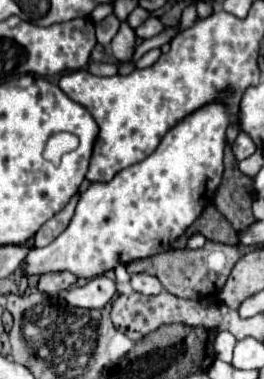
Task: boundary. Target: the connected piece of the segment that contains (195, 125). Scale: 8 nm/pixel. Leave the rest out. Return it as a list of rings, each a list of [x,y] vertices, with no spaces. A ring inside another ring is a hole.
[[[220,103],[204,105],[202,109],[188,115],[182,123],[172,127],[150,157],[128,169],[122,169],[108,183],[92,183],[80,195],[74,217],[66,227],[66,231],[60,237],[56,237],[50,245],[42,249],[36,247],[30,249],[26,257],[24,273],[40,277],[44,273],[70,271],[76,277],[92,279],[108,271],[114,271],[116,265],[128,265],[136,259],[148,259],[162,251],[170,251],[172,249],[170,245],[188,231],[188,227],[196,221],[196,217],[200,217],[200,213],[206,209],[208,201],[212,203],[212,197],[216,195],[216,189],[224,173],[222,151],[226,143],[228,123],[230,123],[230,115],[226,113],[224,105]]]

